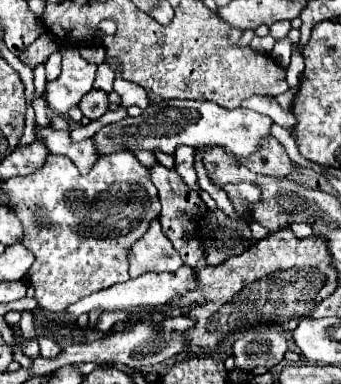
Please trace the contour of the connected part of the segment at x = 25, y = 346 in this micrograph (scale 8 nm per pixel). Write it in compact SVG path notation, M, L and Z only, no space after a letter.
M22 336L21 337L21 347L22 347L23 353L31 359L35 359L38 356L40 356L39 343L38 343L37 338L34 338L32 340L27 340Z

